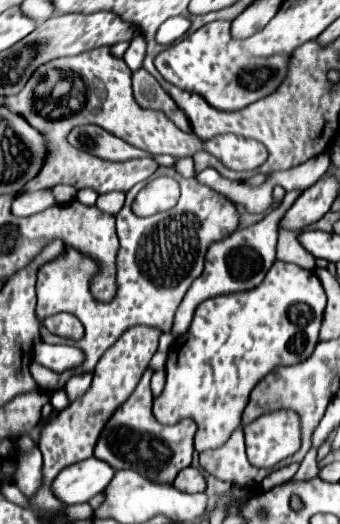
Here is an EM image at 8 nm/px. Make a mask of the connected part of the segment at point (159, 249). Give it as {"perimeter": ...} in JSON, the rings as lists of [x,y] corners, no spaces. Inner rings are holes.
{"perimeter":[[[160,166],[152,174],[152,178],[156,176],[176,176],[176,180],[182,182],[182,196],[176,208],[148,218],[138,218],[132,214],[130,204],[134,200],[134,194],[138,194],[144,184],[136,184],[126,194],[126,204],[118,212],[120,242],[120,250],[116,258],[118,294],[112,302],[104,304],[92,296],[90,282],[94,278],[94,268],[98,268],[98,264],[94,258],[84,256],[76,248],[66,248],[62,256],[40,266],[38,282],[36,282],[38,318],[44,319],[60,312],[67,312],[74,314],[84,324],[84,330],[86,330],[82,340],[72,342],[74,346],[82,348],[82,352],[86,354],[86,360],[80,368],[72,368],[70,372],[56,374],[40,364],[30,366],[32,378],[36,380],[38,388],[42,388],[44,392],[56,392],[58,388],[62,390],[72,376],[94,372],[94,366],[98,364],[102,354],[132,326],[148,326],[148,328],[158,328],[160,332],[170,332],[174,314],[186,290],[190,288],[194,278],[198,278],[204,270],[204,258],[208,248],[214,242],[224,240],[238,228],[236,206],[222,194],[214,192],[212,188],[196,180],[186,180],[178,176],[174,168]],[[142,248],[144,248],[144,254],[142,254]]]}

